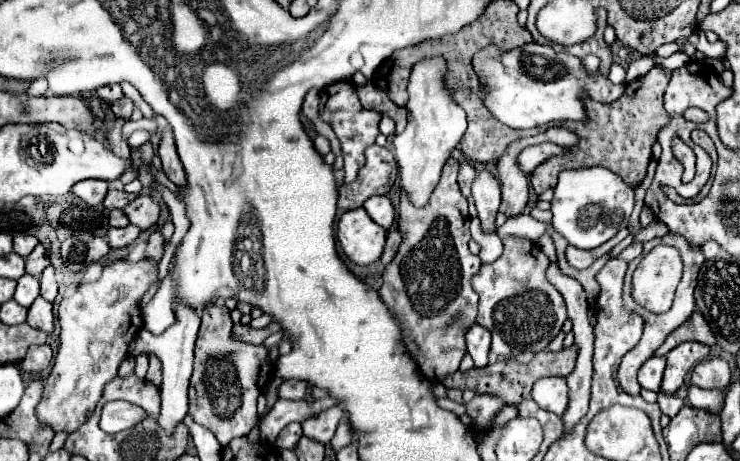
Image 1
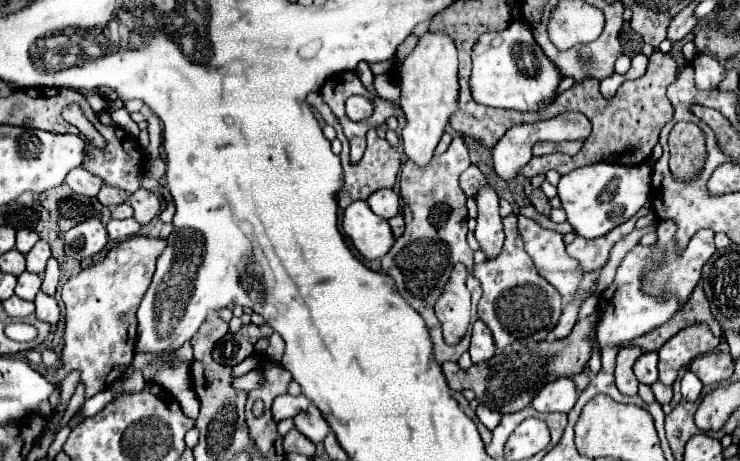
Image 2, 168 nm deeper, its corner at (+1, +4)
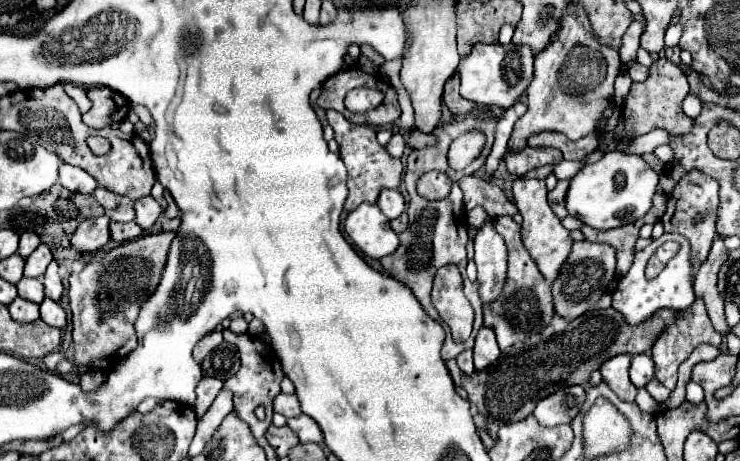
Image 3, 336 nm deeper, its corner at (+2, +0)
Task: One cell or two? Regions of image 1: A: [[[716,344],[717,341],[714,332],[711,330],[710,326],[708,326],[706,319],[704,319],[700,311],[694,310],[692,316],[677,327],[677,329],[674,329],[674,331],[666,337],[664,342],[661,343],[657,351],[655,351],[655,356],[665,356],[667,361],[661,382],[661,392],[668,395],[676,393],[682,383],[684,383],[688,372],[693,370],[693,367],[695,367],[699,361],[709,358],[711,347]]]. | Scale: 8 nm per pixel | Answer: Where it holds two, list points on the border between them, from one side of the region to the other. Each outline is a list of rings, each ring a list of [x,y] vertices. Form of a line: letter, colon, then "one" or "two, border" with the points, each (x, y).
A: two, border (711, 346), (697, 340), (686, 340), (674, 346), (665, 356)

